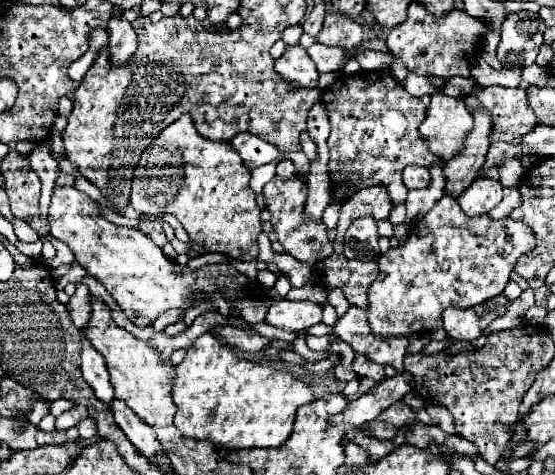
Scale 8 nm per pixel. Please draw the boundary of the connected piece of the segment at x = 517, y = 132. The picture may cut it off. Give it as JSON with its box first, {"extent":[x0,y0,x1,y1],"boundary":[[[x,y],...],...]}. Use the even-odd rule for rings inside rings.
{"extent":[471,87,539,143],"boundary":[[[477,87],[475,91],[471,91],[471,97],[475,97],[491,115],[491,143],[515,143],[539,123],[533,111],[527,107],[525,91],[519,87]]]}

